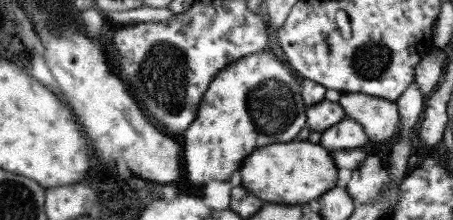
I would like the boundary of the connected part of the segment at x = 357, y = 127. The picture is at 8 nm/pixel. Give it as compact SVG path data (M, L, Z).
M347 116L346 119L329 127L323 132L322 145L328 150L354 149L364 147L368 143L369 136L364 126L356 119Z

